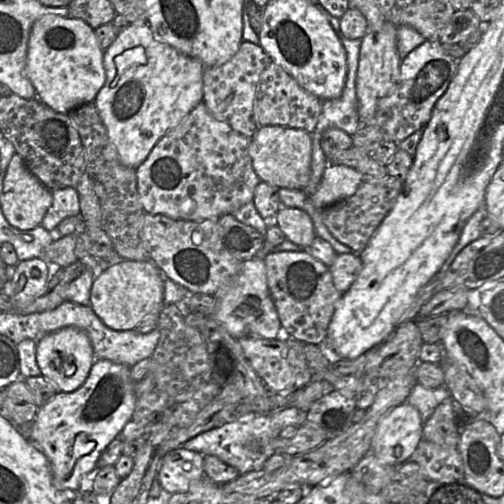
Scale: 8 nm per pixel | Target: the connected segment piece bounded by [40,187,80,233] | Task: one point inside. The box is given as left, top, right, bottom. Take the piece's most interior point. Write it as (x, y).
(65, 202)

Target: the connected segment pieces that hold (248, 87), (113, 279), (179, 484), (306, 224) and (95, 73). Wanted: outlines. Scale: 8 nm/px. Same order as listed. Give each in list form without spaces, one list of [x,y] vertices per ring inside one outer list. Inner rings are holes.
[[[243,40],[239,50],[229,61],[217,67],[205,67],[202,103],[209,113],[215,119],[227,123],[234,131],[252,138],[262,127],[253,111],[256,87],[262,72],[271,61],[260,44]]]
[[[123,260],[104,270],[94,281],[90,306],[109,328],[134,330],[150,314],[159,314],[164,304],[165,278],[152,261]]]
[[[179,447],[160,460],[157,472],[157,481],[166,493],[185,493],[189,490],[192,482],[203,478],[204,455]]]
[[[281,207],[273,221],[288,241],[308,249],[317,237],[311,217],[298,208]]]
[[[45,15],[38,19],[30,32],[25,74],[34,86],[37,98],[58,113],[69,114],[75,108],[94,102],[103,87],[106,74],[104,50],[99,46],[94,29],[82,19]]]

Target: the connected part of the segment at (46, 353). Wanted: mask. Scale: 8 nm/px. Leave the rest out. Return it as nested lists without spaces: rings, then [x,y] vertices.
[[[64,327],[36,342],[36,361],[41,375],[56,385],[61,392],[80,388],[89,376],[95,354],[88,335],[75,327]]]

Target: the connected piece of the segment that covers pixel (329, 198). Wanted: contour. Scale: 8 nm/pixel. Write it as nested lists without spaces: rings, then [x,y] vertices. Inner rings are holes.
[[[329,164],[315,194],[310,198],[314,206],[322,210],[355,194],[362,183],[362,176],[357,169]]]

